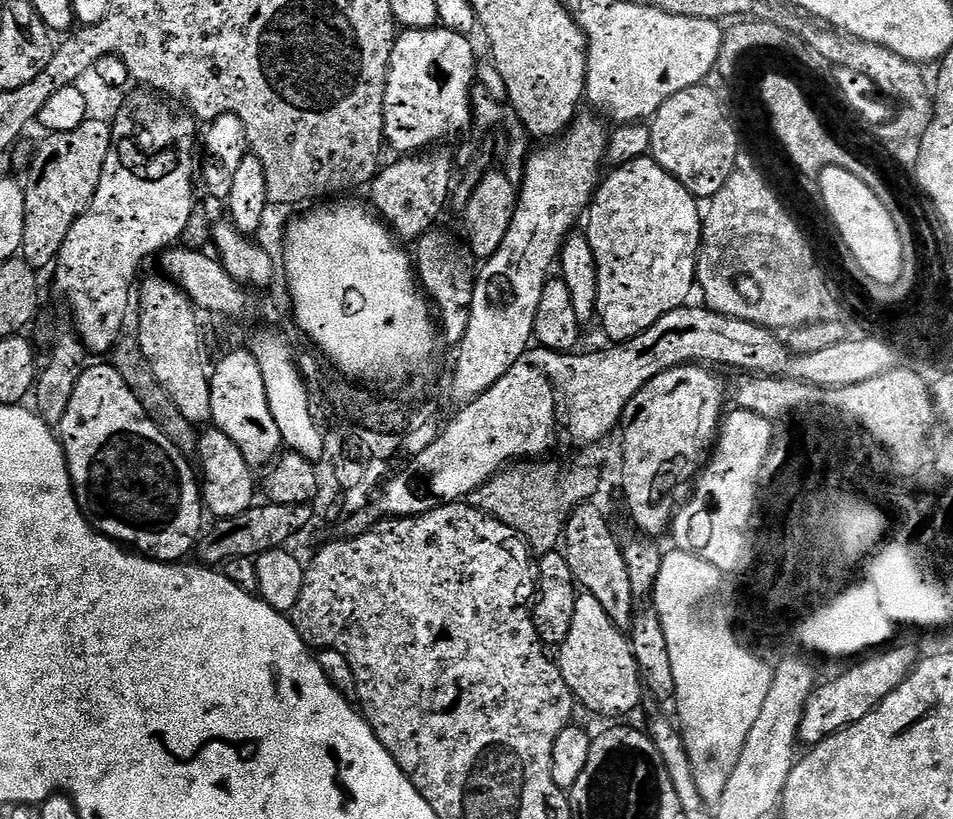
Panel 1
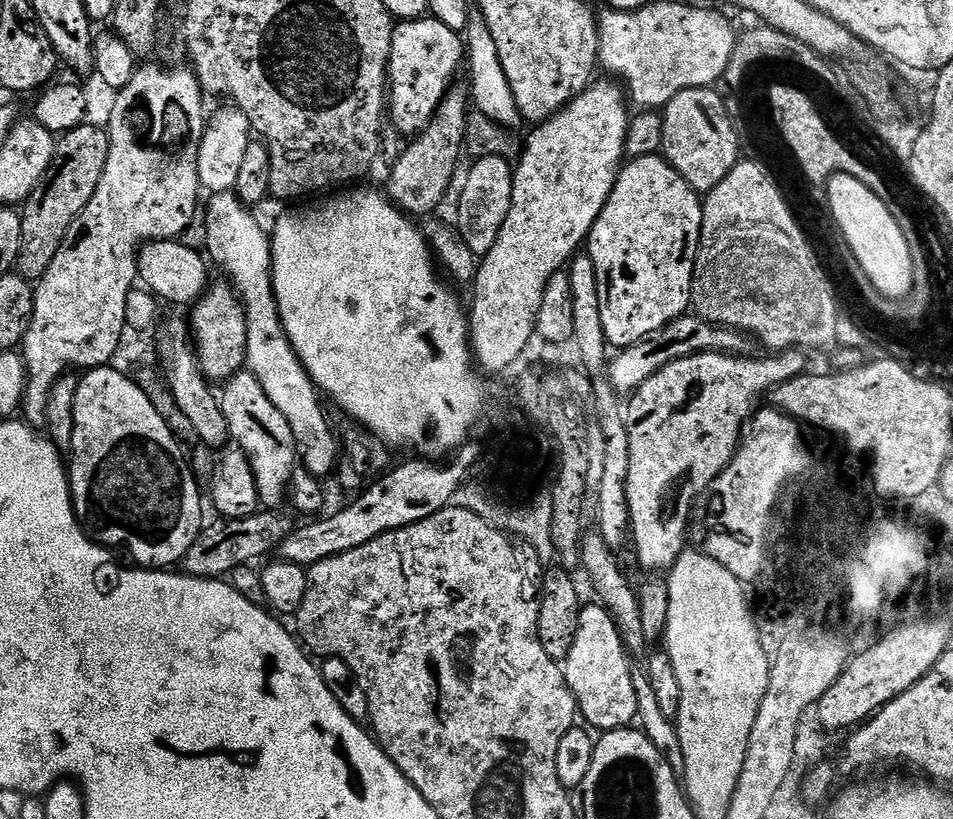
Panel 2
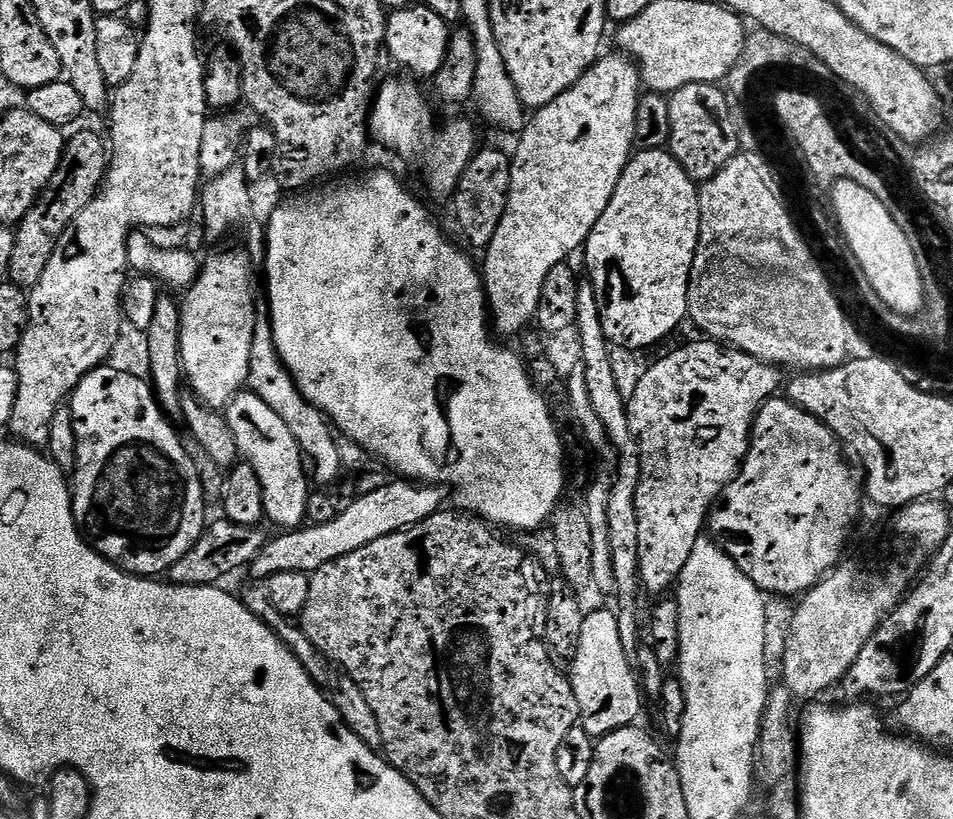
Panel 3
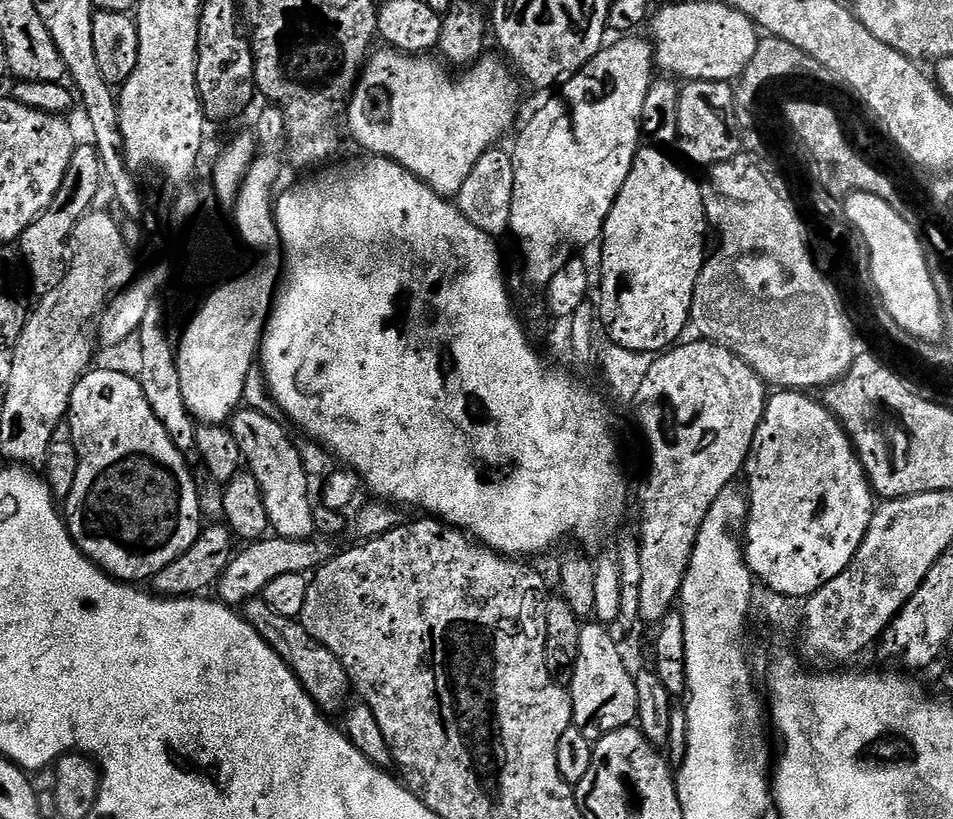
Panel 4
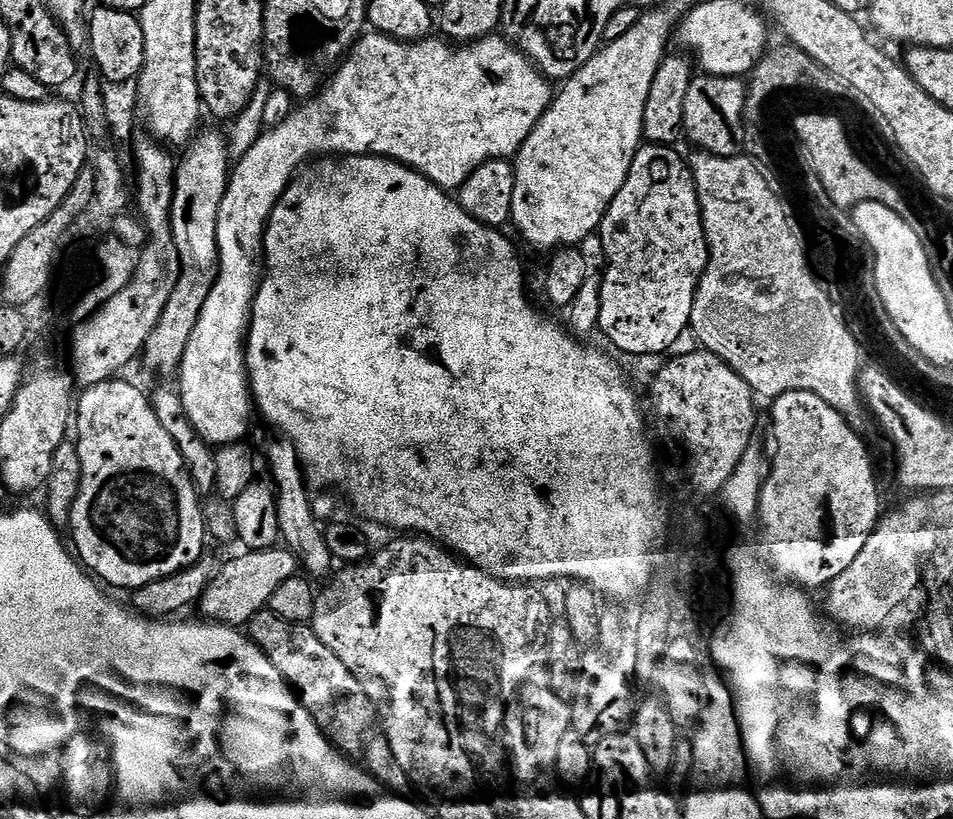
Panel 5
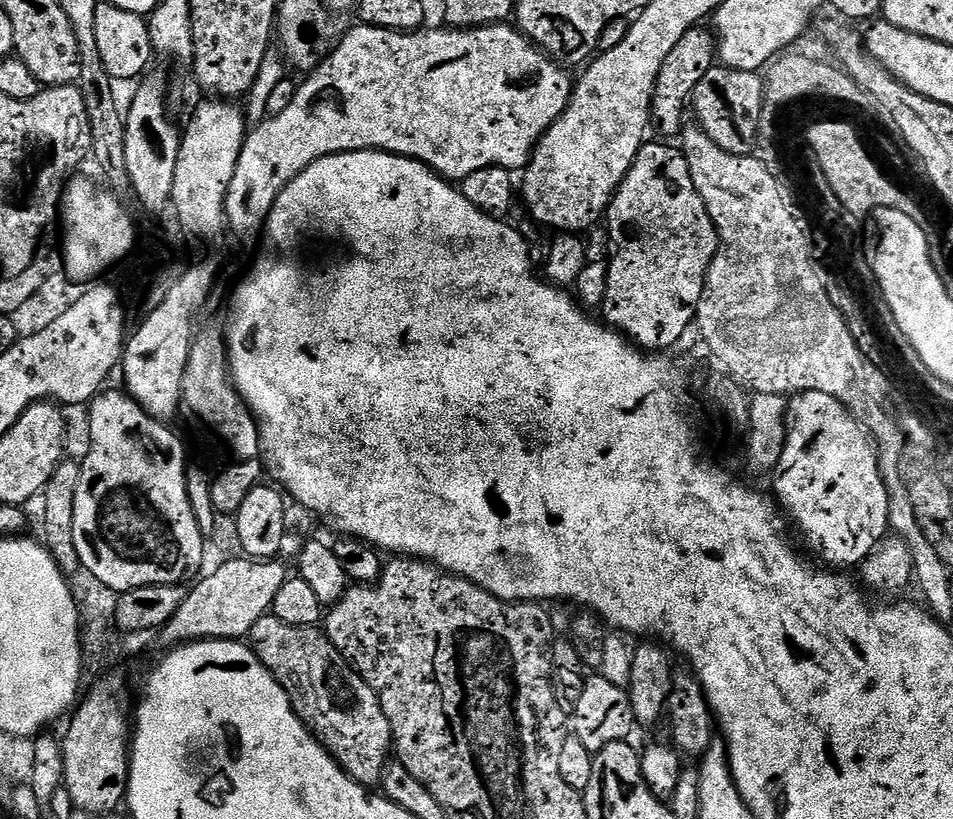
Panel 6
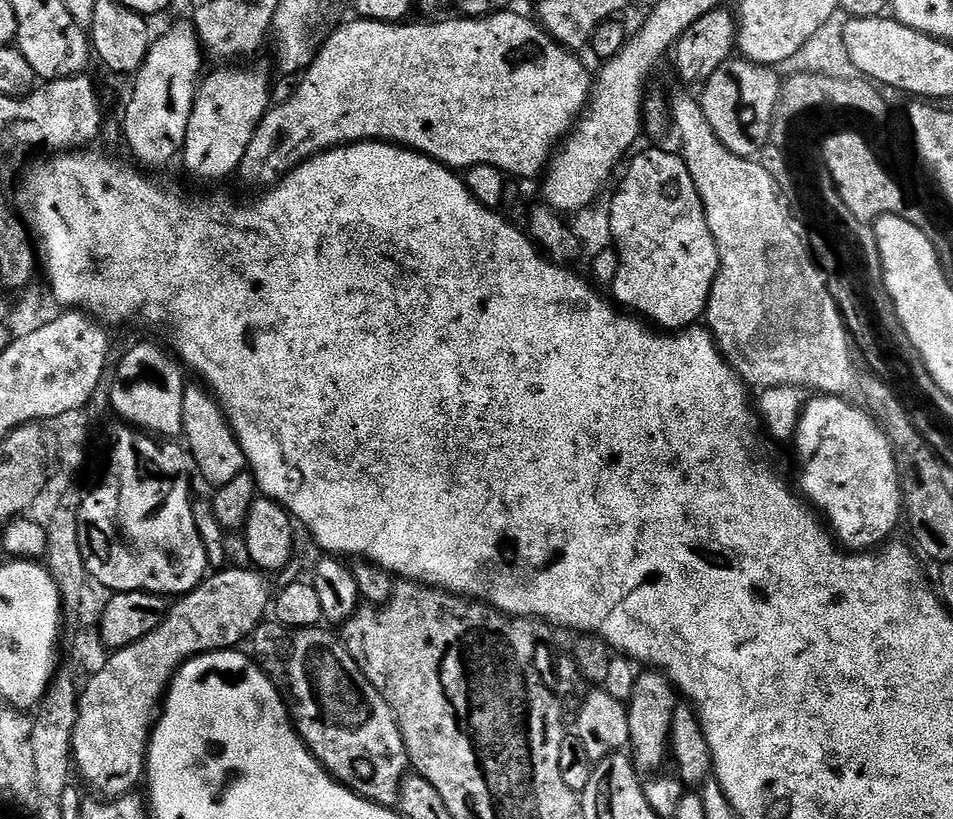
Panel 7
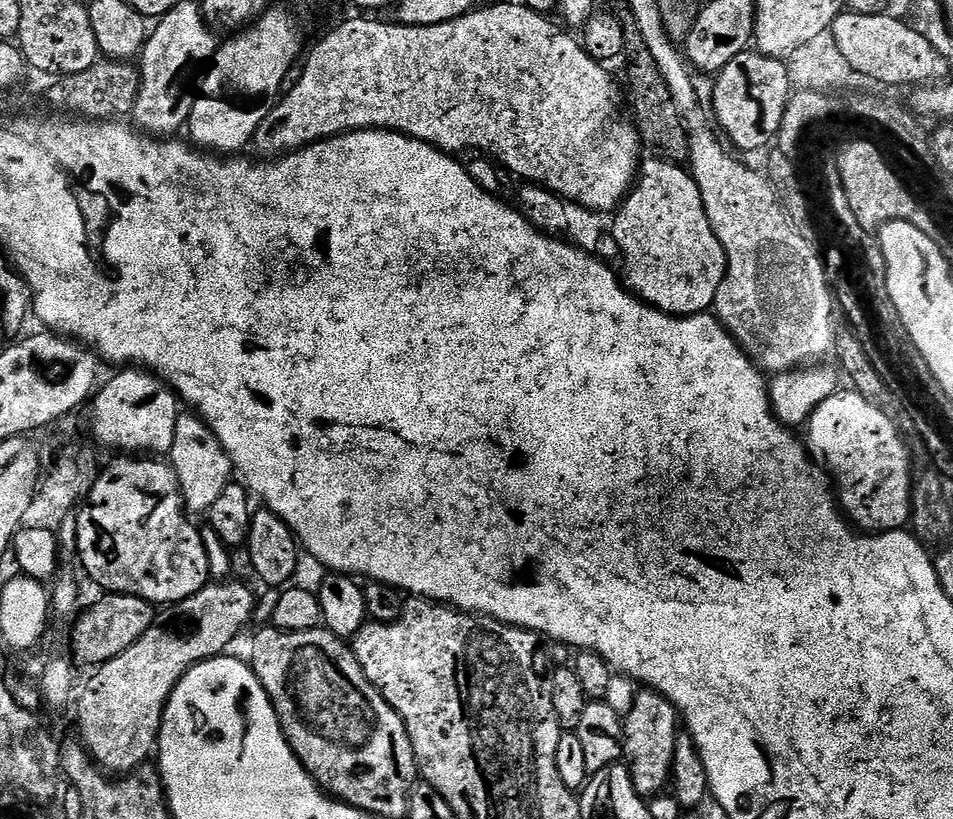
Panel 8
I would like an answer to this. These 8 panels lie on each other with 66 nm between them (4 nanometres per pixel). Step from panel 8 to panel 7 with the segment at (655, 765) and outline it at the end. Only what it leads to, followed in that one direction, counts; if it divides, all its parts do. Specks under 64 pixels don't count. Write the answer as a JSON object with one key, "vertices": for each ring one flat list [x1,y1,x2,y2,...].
{"vertices":[[644,670,637,675,634,682,634,694,627,701,628,721,630,722,630,742,628,748,637,772,656,774,670,756,672,723,674,710,678,703,678,693,667,676,659,670]]}

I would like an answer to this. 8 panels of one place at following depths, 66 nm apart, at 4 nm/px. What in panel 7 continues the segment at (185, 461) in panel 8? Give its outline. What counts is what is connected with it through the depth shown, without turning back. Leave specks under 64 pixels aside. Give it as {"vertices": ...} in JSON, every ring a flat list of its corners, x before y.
{"vertices":[[185,387,182,398,182,426,184,434,183,443,190,453,191,463,194,468,204,475,204,480,212,484,213,489,226,486,233,478,238,478,248,468,248,459,237,442,234,430,229,426,228,419,220,409,220,404,207,387]]}

